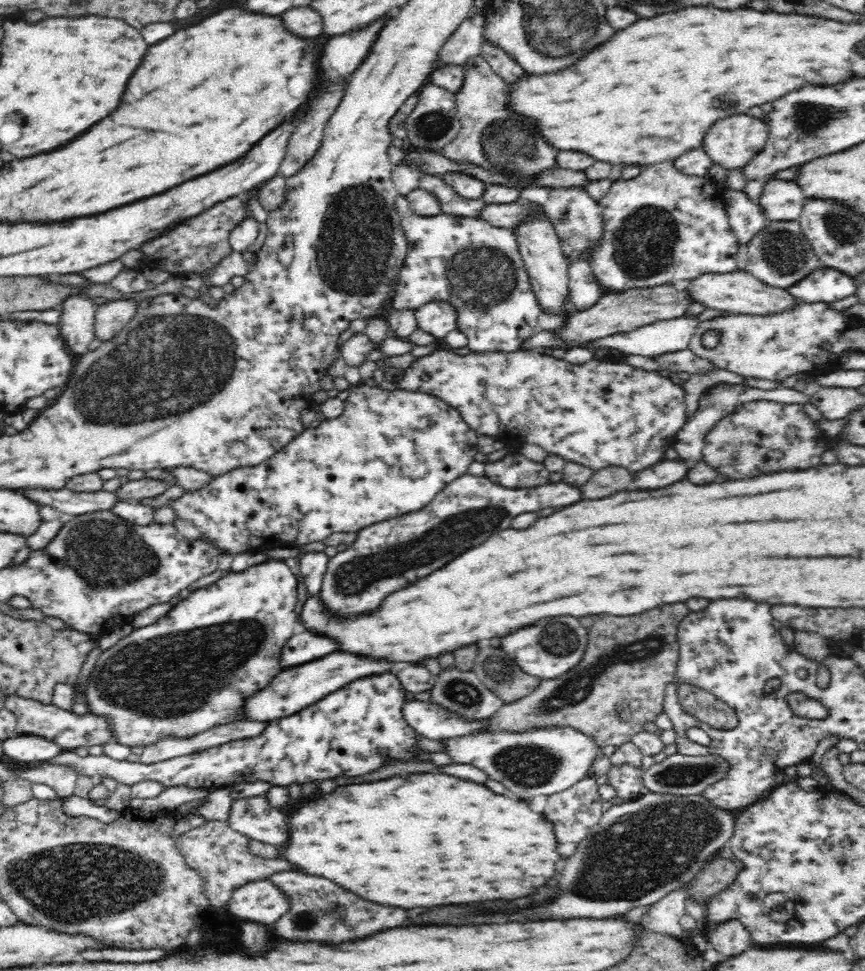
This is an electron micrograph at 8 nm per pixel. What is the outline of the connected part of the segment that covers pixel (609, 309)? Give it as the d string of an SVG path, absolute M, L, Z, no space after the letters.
M685 284L660 285L608 293L602 295L602 298L590 308L568 315L568 323L556 333L569 346L574 346L580 342L590 342L590 340L598 340L613 334L627 333L659 320L682 318L694 302Z

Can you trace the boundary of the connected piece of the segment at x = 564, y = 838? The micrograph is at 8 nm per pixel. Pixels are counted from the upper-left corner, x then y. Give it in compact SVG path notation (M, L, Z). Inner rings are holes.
M586 776L573 784L570 788L562 792L547 796L546 810L544 816L548 822L554 824L554 834L558 838L558 842L580 842L589 834L590 829L600 822L602 818L603 799L598 793L597 779L592 776Z

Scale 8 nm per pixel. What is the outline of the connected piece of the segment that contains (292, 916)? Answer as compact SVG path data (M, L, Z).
M278 872L269 879L290 900L288 912L282 914L278 922L274 923L276 932L284 936L286 940L300 940L300 942L320 940L328 944L332 942L342 944L346 940L362 940L380 930L396 928L408 918L404 908L380 906L380 904L362 900L356 894L342 890L340 886L336 886L332 880L326 880L326 878L298 874L298 872Z

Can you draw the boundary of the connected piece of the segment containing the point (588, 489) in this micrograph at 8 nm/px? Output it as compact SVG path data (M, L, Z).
M619 466L606 467L595 471L590 480L582 486L586 500L598 500L620 490L634 490L632 473Z

